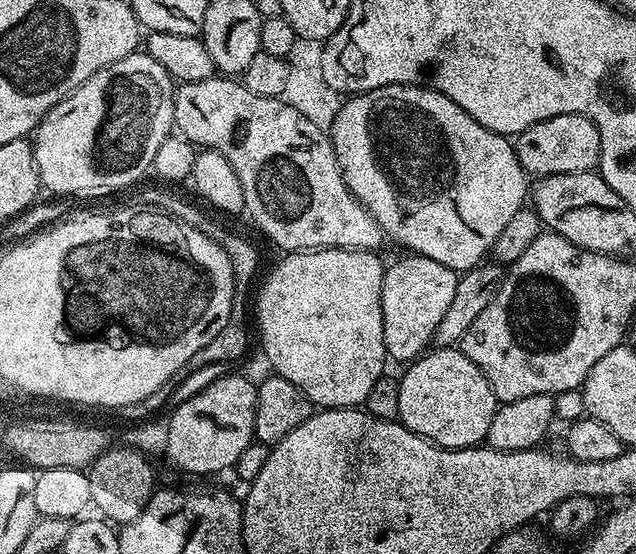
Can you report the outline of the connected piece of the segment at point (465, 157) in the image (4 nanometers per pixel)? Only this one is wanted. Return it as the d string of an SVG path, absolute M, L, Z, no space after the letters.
M392 84L383 86L379 90L350 95L342 103L338 116L333 122L331 139L350 194L373 215L375 222L379 222L382 233L388 239L390 236L395 243L402 244L405 250L410 253L426 256L435 262L443 262L443 266L447 266L452 272L460 274L478 267L490 255L495 238L499 238L499 234L503 234L507 222L511 222L511 218L515 218L515 214L519 214L519 210L526 207L527 184L525 188L525 180L527 181L527 173L519 162L516 147L511 143L510 137L487 130L487 126L475 122L475 118L471 118L471 114L467 114L467 110L455 106L455 102L451 102L451 98L447 98L431 88L422 88L420 84Z

